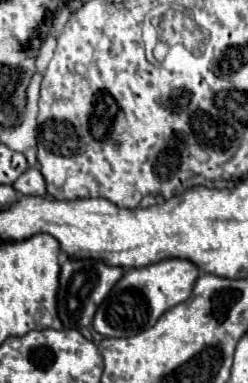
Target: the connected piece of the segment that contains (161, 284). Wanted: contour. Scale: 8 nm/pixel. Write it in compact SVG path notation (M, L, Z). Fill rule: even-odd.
M170 258L144 268L126 270L122 280L118 280L116 288L112 288L106 300L98 306L92 320L92 328L108 338L128 338L138 332L144 332L146 328L156 324L156 320L172 306L188 300L196 278L198 268L190 260L180 258Z

